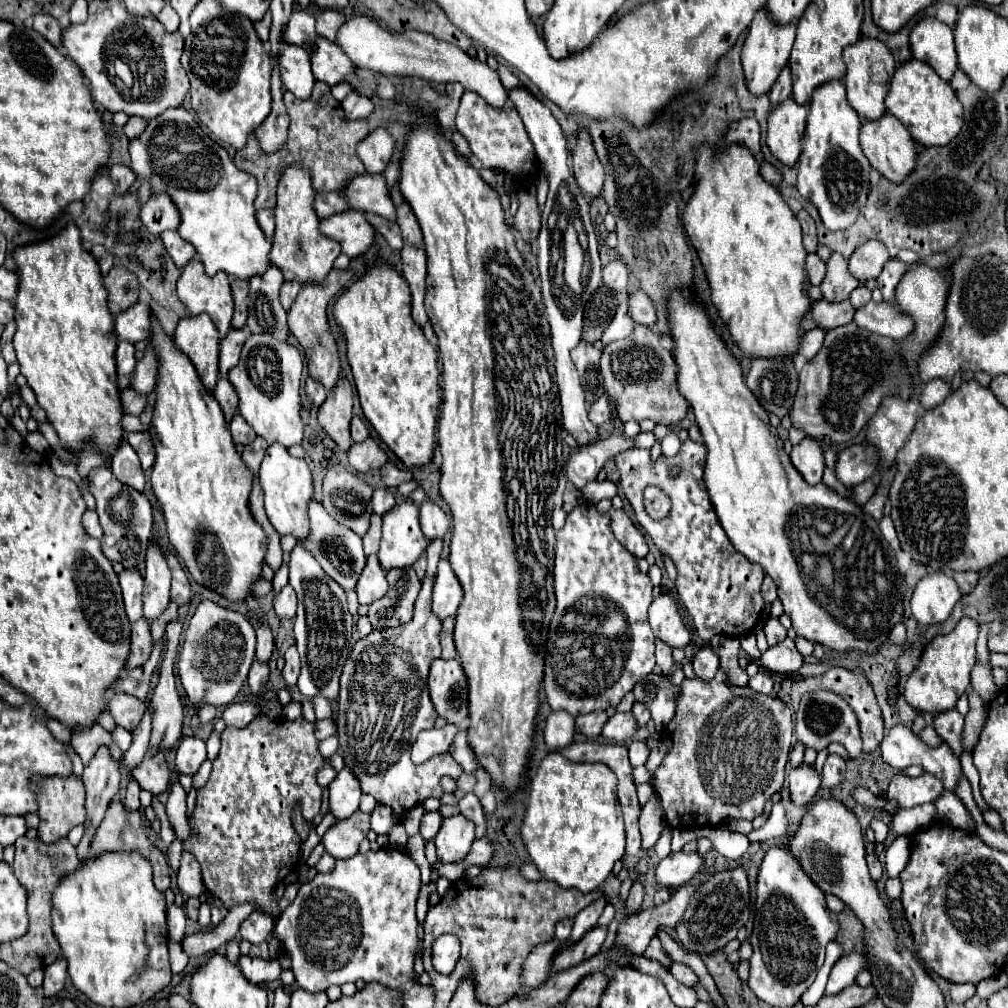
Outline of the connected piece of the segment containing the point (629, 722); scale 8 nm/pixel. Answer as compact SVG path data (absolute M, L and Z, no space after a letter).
M614 713L608 723L602 727L602 739L606 741L626 741L636 731L636 719L632 713Z

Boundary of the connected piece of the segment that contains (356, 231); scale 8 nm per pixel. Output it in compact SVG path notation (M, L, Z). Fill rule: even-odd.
M352 209L320 219L320 233L336 239L342 247L342 253L348 257L362 255L372 245L374 237L374 229L366 215Z

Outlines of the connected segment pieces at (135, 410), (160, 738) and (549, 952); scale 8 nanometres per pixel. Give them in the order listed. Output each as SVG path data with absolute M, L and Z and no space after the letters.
M124 389L120 393L120 405L122 405L122 411L124 415L140 415L144 405L146 405L146 397L140 397L140 395L132 395L132 389Z
M174 619L174 621L168 621L166 625L166 649L164 649L164 657L162 657L162 665L160 665L160 679L158 679L158 685L154 689L154 695L150 699L150 703L154 705L154 717L152 717L152 739L150 739L150 749L156 749L156 747L162 747L164 753L172 747L176 747L180 735L182 735L182 701L180 701L180 695L178 695L178 689L176 689L176 675L174 675L174 667L176 667L176 657L178 657L178 639L180 639L180 633L182 633L182 621L180 619Z
M550 941L550 943L542 943L540 947L536 947L536 951L532 951L532 955L528 955L526 963L524 963L524 993L530 991L532 987L538 987L544 979L548 979L550 971L548 971L548 963L552 961L552 955L556 953L556 949L560 947L558 941Z

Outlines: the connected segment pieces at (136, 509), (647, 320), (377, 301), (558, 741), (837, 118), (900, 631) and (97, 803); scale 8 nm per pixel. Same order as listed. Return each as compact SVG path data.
M100 467L90 471L90 491L96 499L98 505L98 517L100 525L104 529L102 537L102 553L112 561L112 563L122 563L124 567L132 569L138 563L144 561L150 539L152 539L152 525L154 525L154 515L152 515L152 505L150 501L136 489L120 483L110 467Z
M640 289L628 295L628 313L632 315L634 323L640 325L652 325L656 321L656 311L652 307L652 301Z
M382 261L336 299L332 313L346 341L346 359L366 419L408 467L426 465L436 443L440 373L436 351L412 321L406 279L388 261Z
M552 711L544 725L544 741L548 749L566 747L574 739L574 717L568 715L568 711Z
M842 81L824 83L812 93L808 105L808 123L798 159L798 193L818 207L828 229L844 229L856 221L870 183L870 163L858 143L860 119L846 99Z
M896 623L896 625L894 625L894 629L892 629L890 635L888 635L888 641L890 641L892 645L904 645L904 643L906 643L906 629L904 629L902 623Z
M100 747L92 761L84 767L82 779L86 785L86 821L84 821L84 837L78 843L78 859L88 857L90 841L100 825L104 811L112 797L120 789L120 761L110 755L108 747Z

